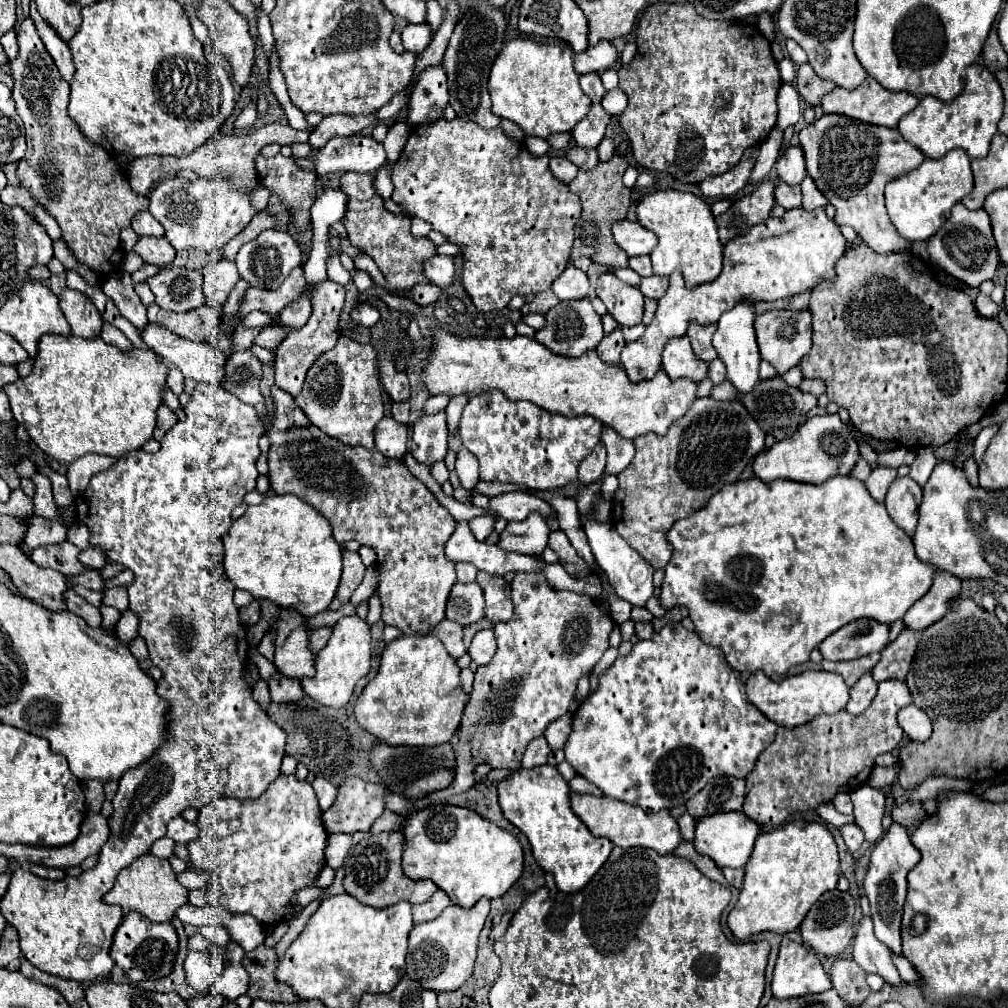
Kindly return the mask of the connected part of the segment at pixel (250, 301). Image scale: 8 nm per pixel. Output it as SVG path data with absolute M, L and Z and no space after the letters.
M297 267L291 271L291 275L283 281L279 289L267 291L267 289L247 289L245 299L241 303L241 315L245 317L249 311L259 309L265 311L269 317L277 317L283 307L287 307L295 297L299 297L299 275L303 275L303 269Z

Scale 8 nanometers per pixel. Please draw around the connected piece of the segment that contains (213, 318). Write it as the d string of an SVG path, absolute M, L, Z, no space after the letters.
M155 303L147 309L147 319L153 325L163 325L171 333L191 339L191 341L207 341L209 337L215 337L219 325L221 325L221 311L203 305L189 313L167 313L159 309Z

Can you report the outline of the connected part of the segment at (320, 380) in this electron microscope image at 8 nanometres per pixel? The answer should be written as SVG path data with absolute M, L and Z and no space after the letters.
M339 337L337 345L323 353L307 373L303 391L295 397L315 427L343 441L345 445L361 445L373 449L373 429L383 419L383 399L379 371L375 369L375 351L371 345L361 345L355 339Z

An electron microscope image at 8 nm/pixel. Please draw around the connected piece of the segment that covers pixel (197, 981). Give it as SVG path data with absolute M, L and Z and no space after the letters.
M191 951L185 959L185 973L187 983L201 993L207 993L209 987L215 983L215 977L223 971L223 953L213 951Z

